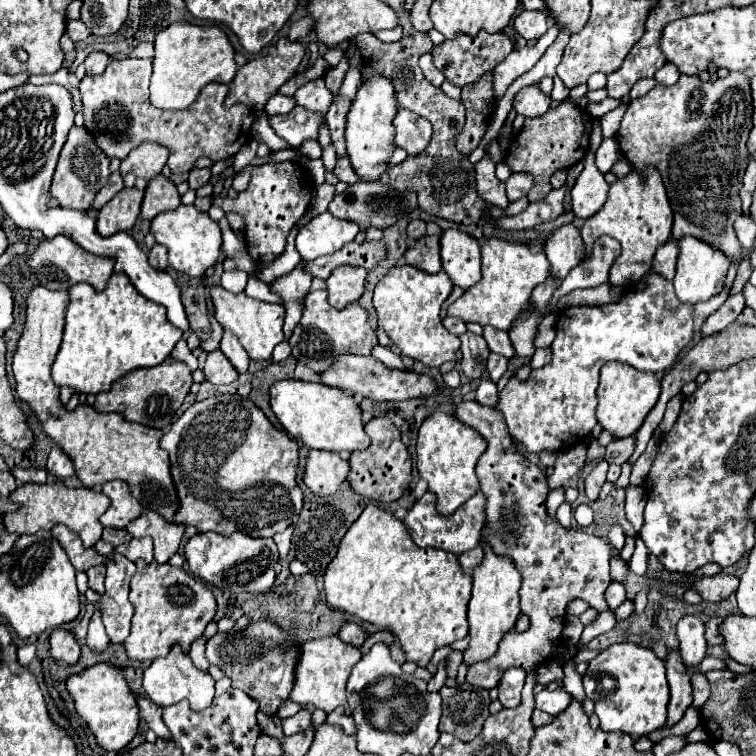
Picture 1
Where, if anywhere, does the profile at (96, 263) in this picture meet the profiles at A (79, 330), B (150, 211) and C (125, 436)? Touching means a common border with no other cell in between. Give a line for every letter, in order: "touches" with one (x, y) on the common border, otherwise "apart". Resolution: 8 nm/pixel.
A: touches (92, 284)
B: apart
C: touches (51, 289)

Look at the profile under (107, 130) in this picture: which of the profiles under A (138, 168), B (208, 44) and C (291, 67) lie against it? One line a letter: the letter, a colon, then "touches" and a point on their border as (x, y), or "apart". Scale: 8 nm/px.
A: touches (151, 142)
B: touches (175, 109)
C: touches (235, 103)

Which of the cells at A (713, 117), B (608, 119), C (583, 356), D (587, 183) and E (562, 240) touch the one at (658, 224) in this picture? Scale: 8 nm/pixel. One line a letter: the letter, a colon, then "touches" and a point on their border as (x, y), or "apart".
A: touches (665, 191)
B: apart
C: touches (638, 280)
D: touches (602, 204)
E: touches (583, 242)

